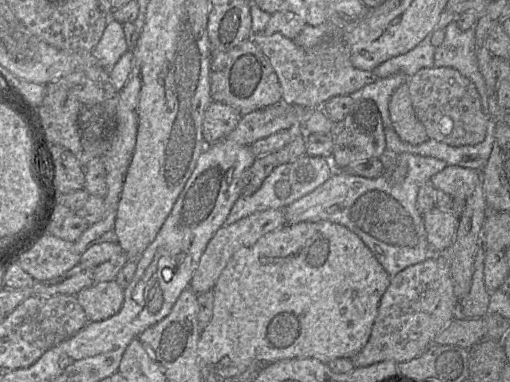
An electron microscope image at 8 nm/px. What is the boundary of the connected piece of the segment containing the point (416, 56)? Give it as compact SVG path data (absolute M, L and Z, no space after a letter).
M432 34L427 35L417 46L405 54L388 59L372 70L378 78L386 78L397 73L412 77L422 68L434 67L435 47L431 42Z

